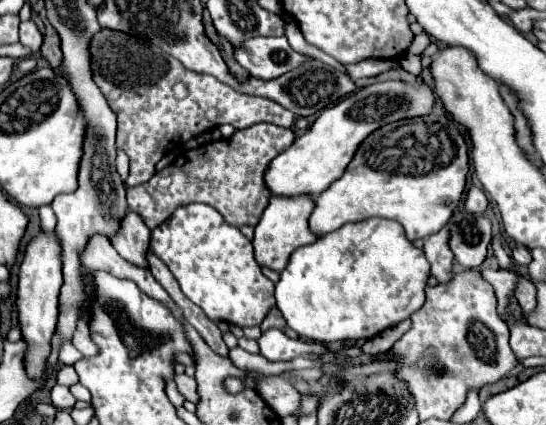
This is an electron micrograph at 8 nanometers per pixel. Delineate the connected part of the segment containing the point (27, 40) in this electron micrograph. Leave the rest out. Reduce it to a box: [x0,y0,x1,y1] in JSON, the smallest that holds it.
[19,21,43,51]

